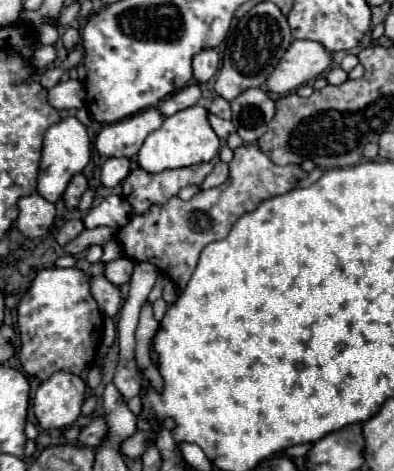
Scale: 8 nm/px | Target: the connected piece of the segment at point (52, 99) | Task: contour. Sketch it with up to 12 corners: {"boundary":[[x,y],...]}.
{"boundary":[[62,81],[48,89],[56,109],[84,107],[82,81]]}

